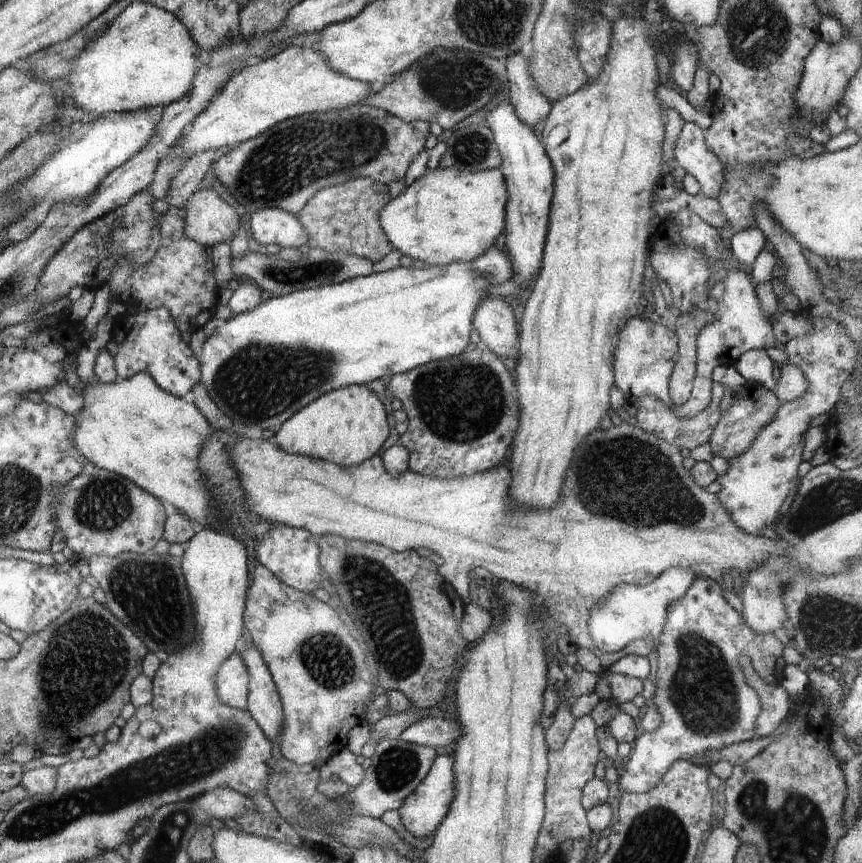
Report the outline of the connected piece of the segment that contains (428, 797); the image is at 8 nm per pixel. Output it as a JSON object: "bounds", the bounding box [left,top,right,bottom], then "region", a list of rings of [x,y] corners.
{"bounds":[398,755,454,839],"region":[[[438,755],[426,778],[416,786],[416,790],[404,802],[402,808],[398,810],[402,825],[413,838],[423,839],[431,835],[434,836],[436,829],[440,826],[440,821],[448,814],[450,802],[454,800],[454,772],[452,772],[452,756]]]}

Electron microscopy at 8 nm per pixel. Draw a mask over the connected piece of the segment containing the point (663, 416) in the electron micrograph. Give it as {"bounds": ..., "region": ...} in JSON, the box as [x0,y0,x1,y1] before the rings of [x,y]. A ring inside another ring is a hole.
{"bounds":[636,381,724,450],"region":[[[712,381],[711,401],[706,407],[706,410],[702,410],[702,412],[695,414],[694,418],[678,418],[678,416],[674,416],[674,414],[672,414],[672,412],[662,404],[662,400],[658,400],[658,398],[646,394],[646,396],[639,398],[636,403],[638,410],[638,428],[652,433],[654,436],[658,436],[660,440],[664,440],[664,442],[668,442],[668,444],[673,444],[674,448],[678,448],[678,450],[693,450],[694,448],[708,442],[710,436],[712,436],[712,432],[714,432],[714,428],[718,426],[721,417],[719,406],[723,396],[724,385],[718,381]]]}

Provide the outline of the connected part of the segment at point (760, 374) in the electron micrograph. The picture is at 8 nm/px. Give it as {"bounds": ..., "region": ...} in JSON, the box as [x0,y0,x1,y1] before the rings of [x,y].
{"bounds":[733,349,777,391],"region":[[[762,349],[749,350],[741,354],[733,366],[747,381],[762,384],[772,391],[777,383],[774,379],[774,366],[772,363],[773,360]]]}

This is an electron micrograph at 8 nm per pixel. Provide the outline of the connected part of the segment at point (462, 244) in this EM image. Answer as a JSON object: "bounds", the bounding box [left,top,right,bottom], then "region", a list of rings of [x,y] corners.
{"bounds":[380,168,508,266],"region":[[[500,168],[475,173],[426,169],[400,196],[382,206],[380,226],[392,246],[412,259],[432,266],[471,263],[488,252],[506,228],[508,197]]]}

